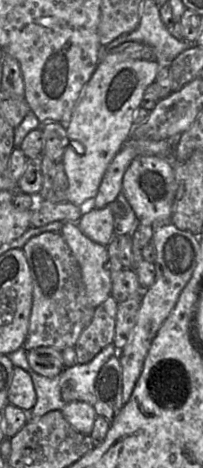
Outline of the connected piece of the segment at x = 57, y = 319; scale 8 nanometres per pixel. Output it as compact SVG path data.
M44 232L28 240L22 248L32 280L32 308L28 332L23 343L26 351L38 347L52 347L62 351L74 347L81 332L90 324L95 308L89 303L80 266L60 232Z

